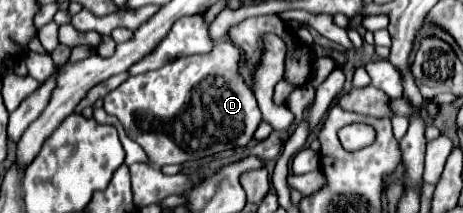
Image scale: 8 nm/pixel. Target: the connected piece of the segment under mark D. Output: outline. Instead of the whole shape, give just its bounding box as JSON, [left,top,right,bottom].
[106,43,262,167]

